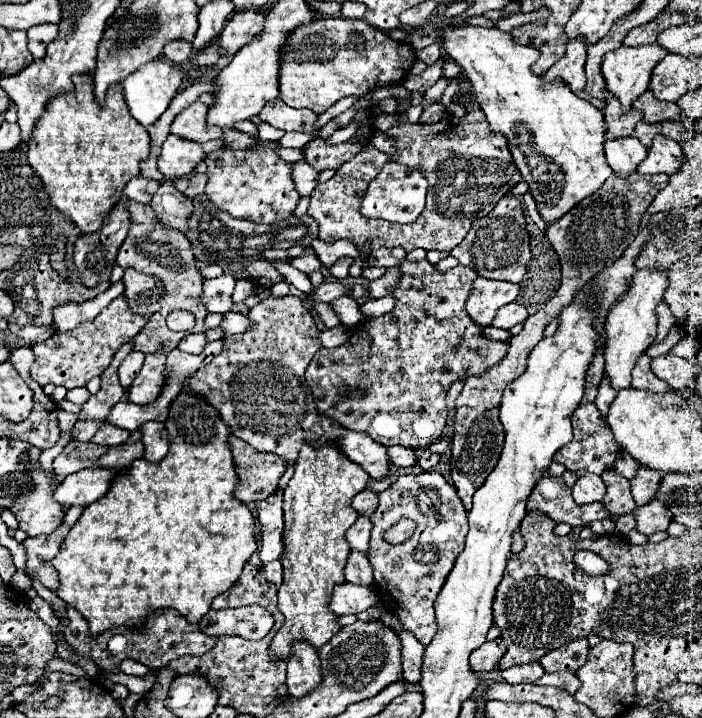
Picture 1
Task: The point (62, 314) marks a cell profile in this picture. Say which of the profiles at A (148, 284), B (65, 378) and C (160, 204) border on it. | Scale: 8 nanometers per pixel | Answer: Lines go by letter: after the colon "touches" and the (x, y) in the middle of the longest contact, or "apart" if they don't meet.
A: touches (123, 286)
B: touches (92, 320)
C: apart

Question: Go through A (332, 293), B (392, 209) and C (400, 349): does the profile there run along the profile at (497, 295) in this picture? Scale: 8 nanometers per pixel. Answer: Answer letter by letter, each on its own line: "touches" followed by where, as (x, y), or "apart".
A: apart
B: apart
C: touches (465, 303)

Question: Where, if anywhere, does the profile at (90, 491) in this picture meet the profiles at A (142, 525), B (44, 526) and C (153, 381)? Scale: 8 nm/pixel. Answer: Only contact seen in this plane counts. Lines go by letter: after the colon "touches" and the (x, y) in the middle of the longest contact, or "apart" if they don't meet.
A: touches (105, 493)
B: touches (56, 500)
C: apart

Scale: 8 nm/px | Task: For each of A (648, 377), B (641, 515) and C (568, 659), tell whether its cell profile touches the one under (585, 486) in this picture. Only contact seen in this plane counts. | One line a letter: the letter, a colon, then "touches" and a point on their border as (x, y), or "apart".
A: apart
B: apart
C: apart

